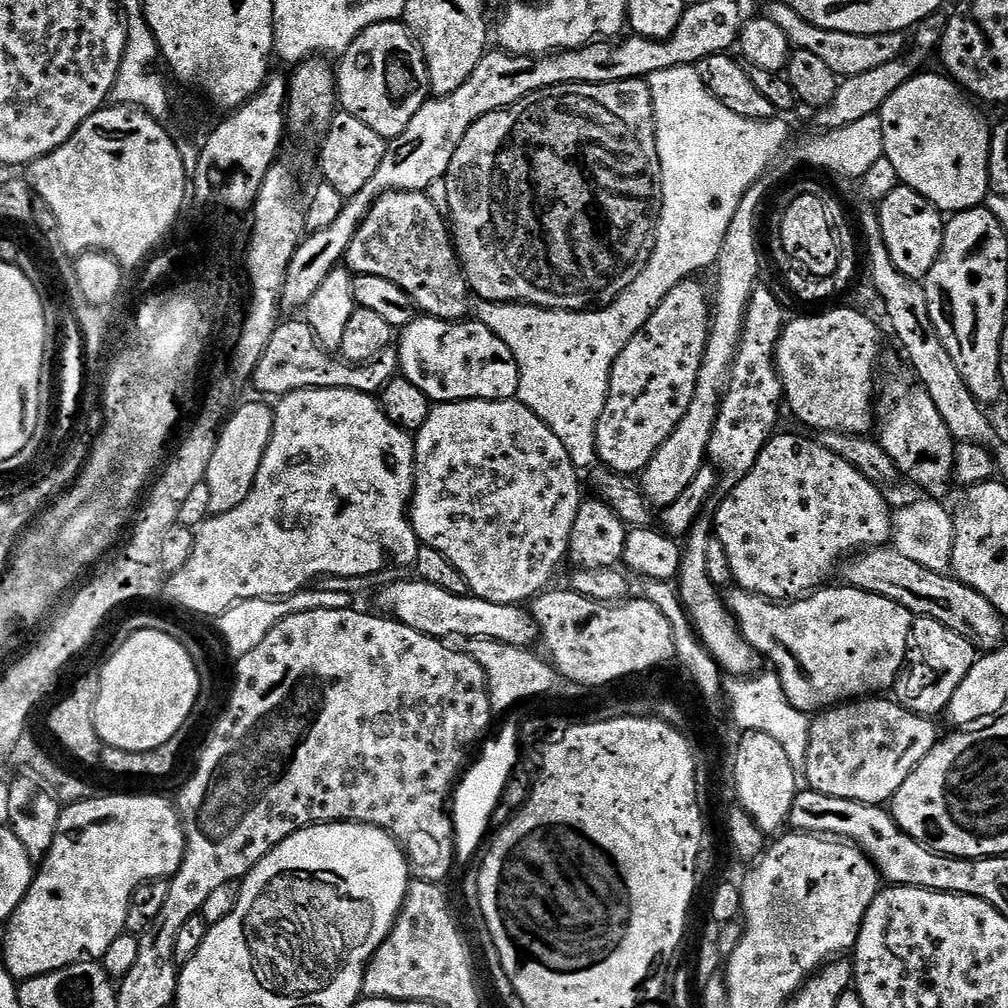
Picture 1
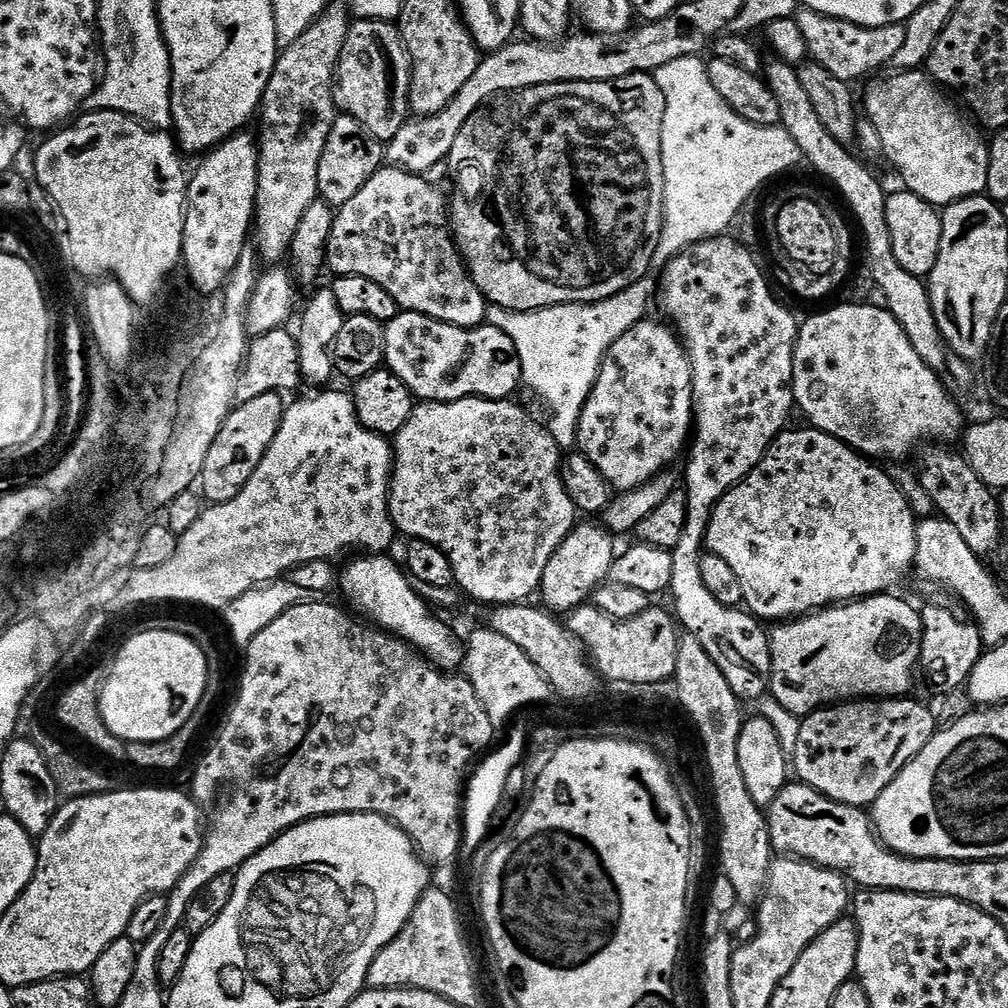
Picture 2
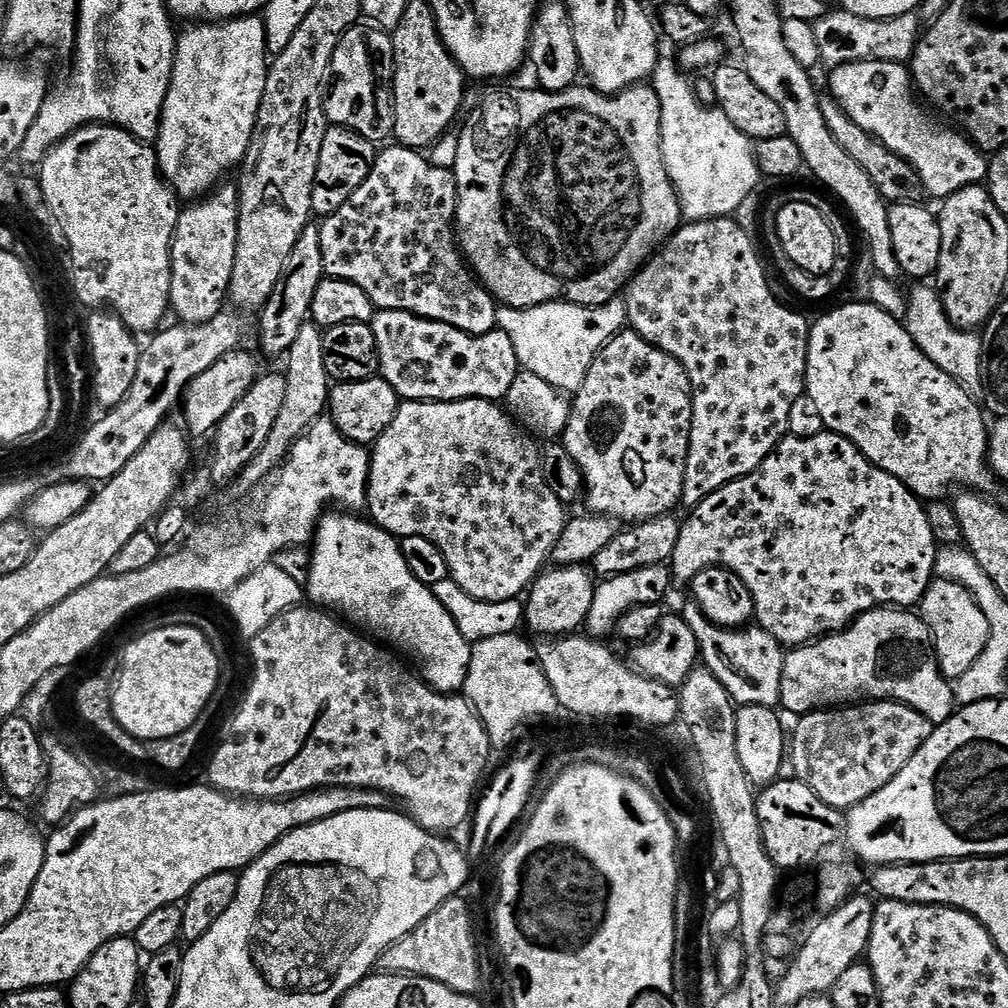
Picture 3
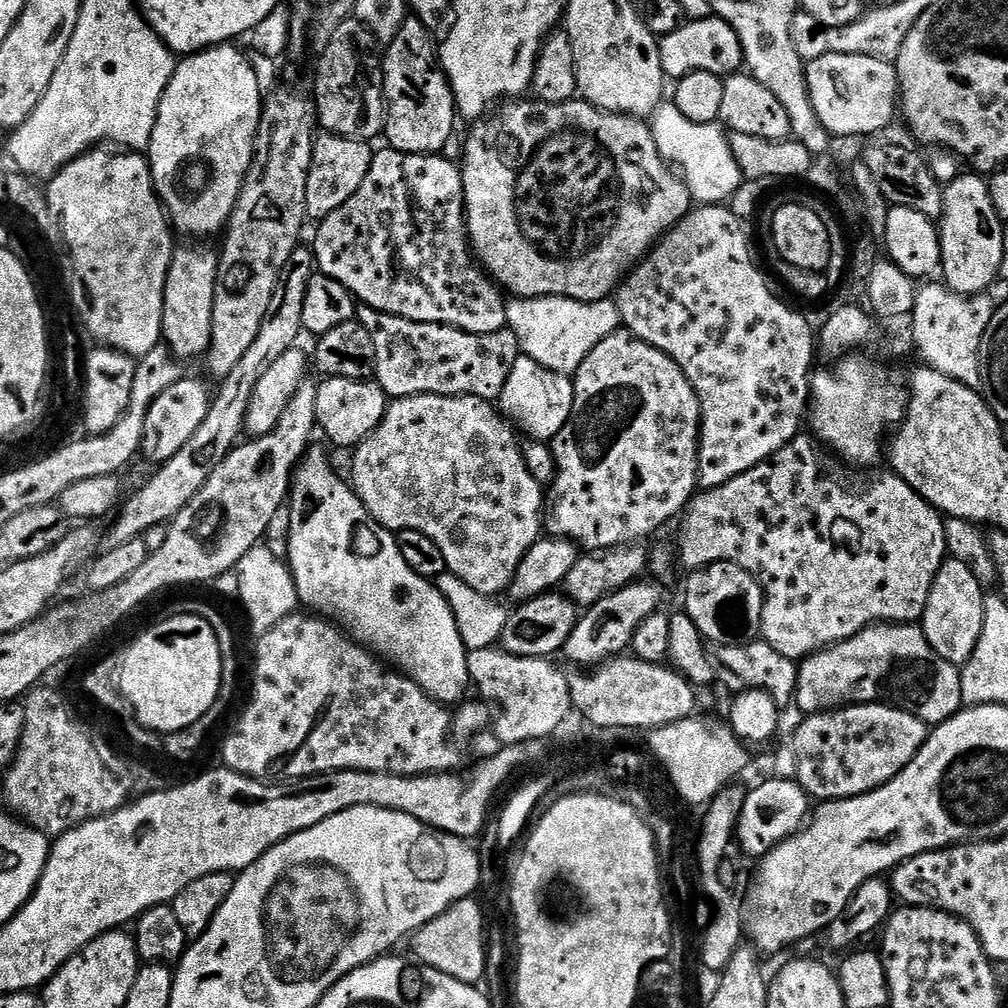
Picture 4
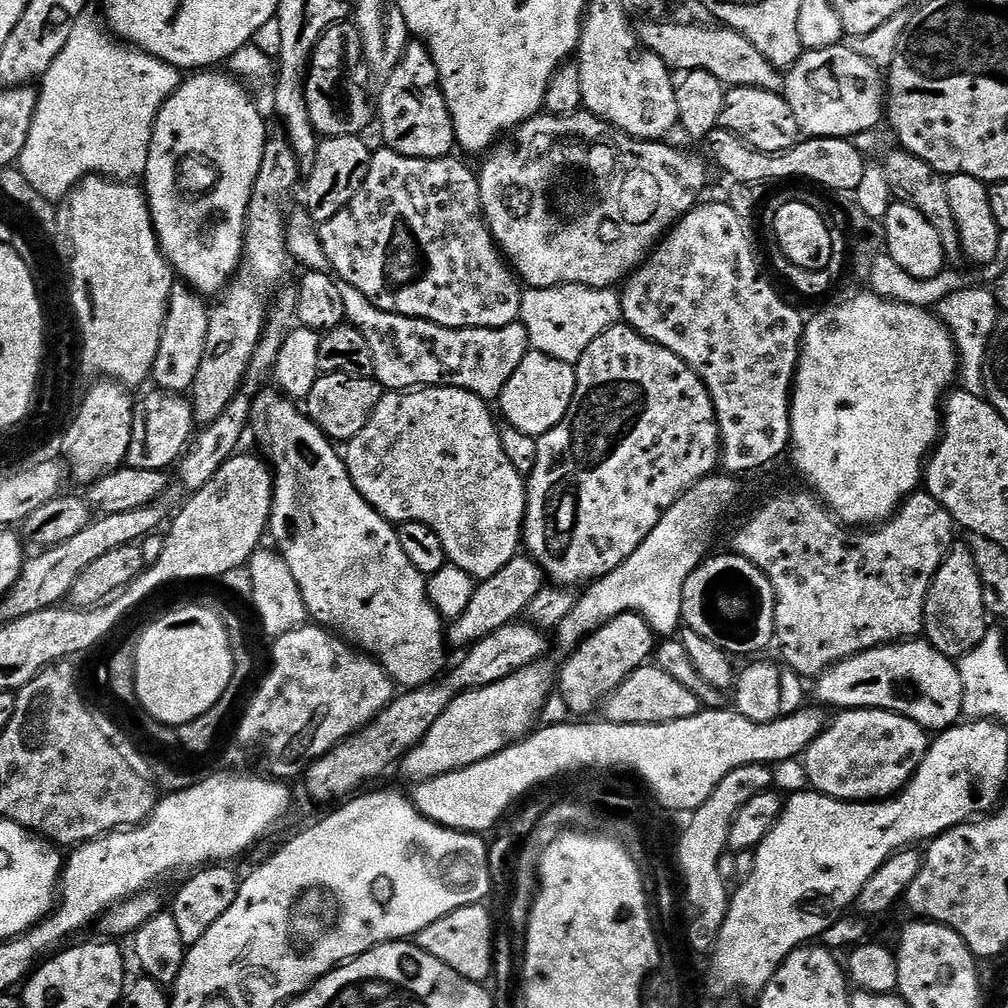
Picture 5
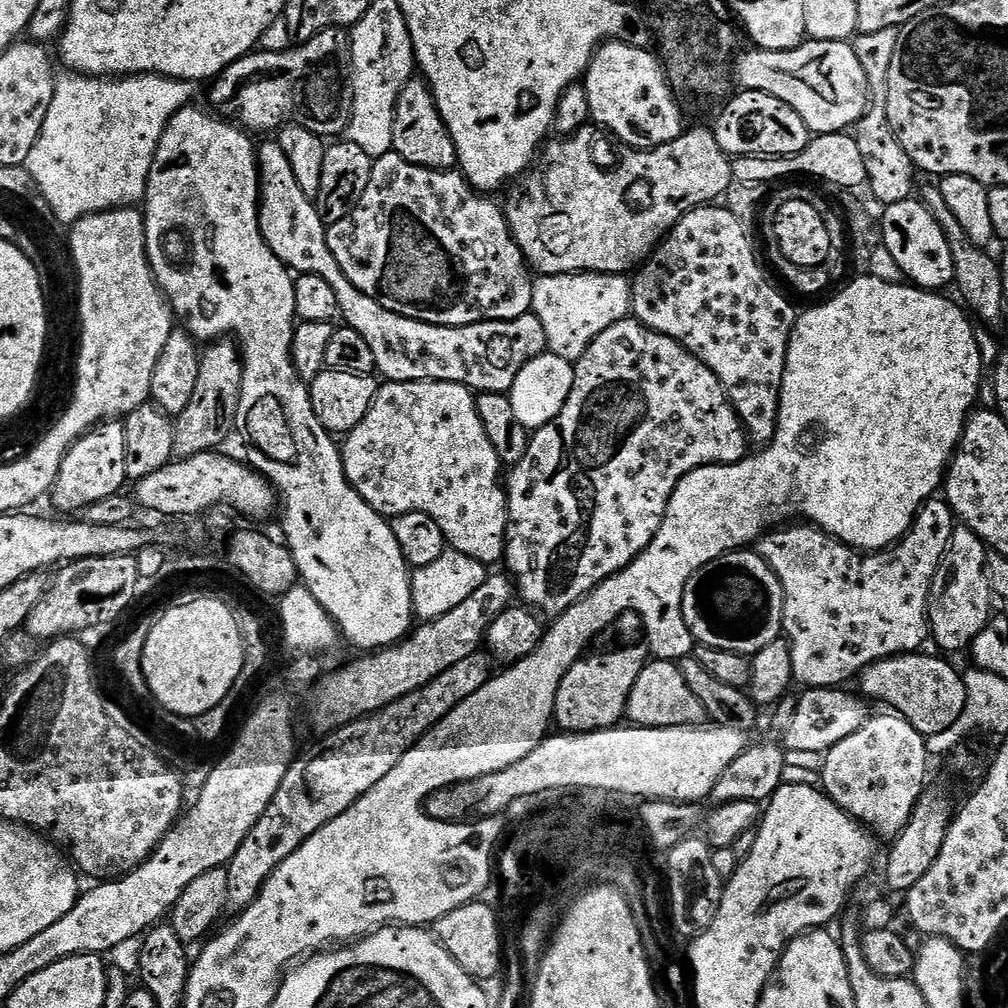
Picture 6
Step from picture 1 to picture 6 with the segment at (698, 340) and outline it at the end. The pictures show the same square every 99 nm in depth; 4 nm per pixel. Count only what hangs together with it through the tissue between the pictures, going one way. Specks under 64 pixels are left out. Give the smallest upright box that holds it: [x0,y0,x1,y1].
[503,318,750,618]

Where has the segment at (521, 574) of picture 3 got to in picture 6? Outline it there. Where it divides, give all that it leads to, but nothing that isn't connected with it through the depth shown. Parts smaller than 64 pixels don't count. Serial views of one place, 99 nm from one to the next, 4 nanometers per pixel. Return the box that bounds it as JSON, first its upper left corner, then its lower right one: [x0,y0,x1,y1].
[342,380,508,566]

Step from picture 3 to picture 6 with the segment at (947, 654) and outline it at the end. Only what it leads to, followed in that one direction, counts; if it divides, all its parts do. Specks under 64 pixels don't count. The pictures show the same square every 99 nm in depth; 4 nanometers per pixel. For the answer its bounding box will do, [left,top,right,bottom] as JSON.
[928,526,994,653]

